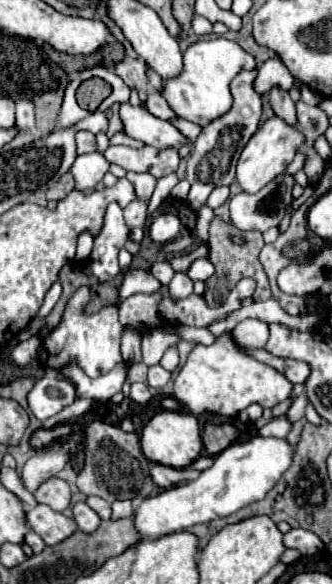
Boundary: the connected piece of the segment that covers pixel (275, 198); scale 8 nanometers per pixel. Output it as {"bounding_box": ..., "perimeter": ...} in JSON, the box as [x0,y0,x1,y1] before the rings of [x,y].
{"bounding_box":[230,175,294,231],"perimeter":[[[278,175],[278,179],[270,181],[266,187],[262,187],[262,191],[258,193],[238,193],[230,199],[230,219],[232,223],[240,229],[240,231],[248,231],[248,229],[258,229],[258,231],[266,231],[268,227],[274,227],[282,221],[286,205],[292,199],[292,185],[294,185],[294,177],[288,175]]]}

